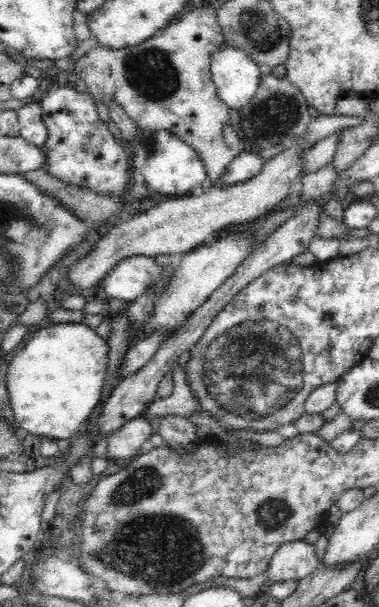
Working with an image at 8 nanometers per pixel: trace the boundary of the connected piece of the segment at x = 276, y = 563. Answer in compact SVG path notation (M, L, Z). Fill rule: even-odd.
M304 541L282 544L270 557L262 585L304 579L314 573L322 561L318 560L314 546Z

